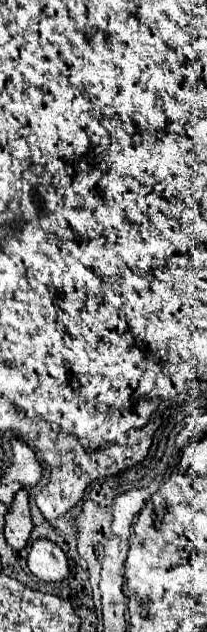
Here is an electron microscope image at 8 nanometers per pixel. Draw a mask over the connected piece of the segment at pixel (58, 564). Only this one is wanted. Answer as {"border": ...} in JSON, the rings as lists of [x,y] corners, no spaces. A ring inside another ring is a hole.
{"border":[[[39,539],[31,545],[27,565],[41,581],[63,581],[69,577],[69,563],[61,547],[47,539]]]}

